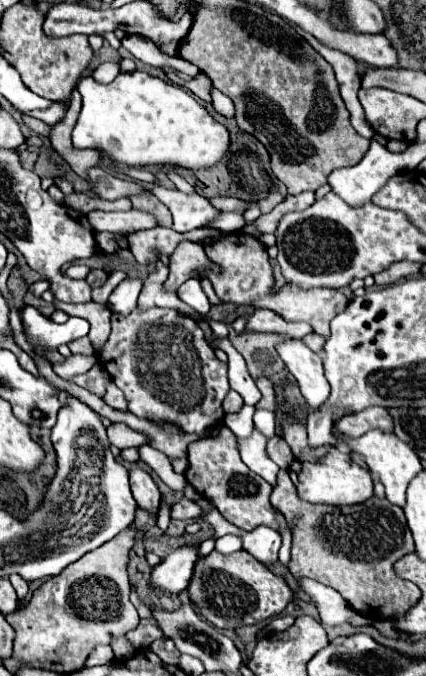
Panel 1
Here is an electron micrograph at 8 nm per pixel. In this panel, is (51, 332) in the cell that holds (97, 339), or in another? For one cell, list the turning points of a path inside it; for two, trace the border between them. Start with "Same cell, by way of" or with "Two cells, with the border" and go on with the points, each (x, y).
Two cells, with the border (70, 316), (87, 319), (87, 321), (91, 324), (91, 330), (89, 331), (88, 336)

